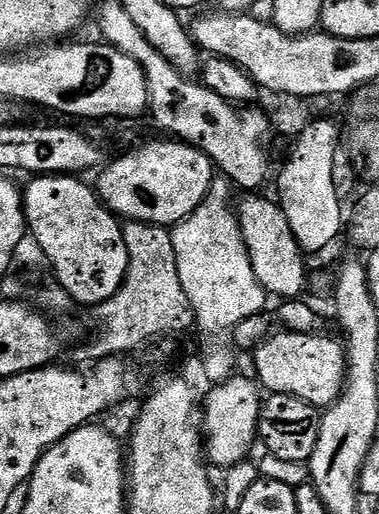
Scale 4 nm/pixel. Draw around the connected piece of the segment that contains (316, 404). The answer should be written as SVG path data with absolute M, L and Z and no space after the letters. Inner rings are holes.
M274 331L255 349L256 379L260 387L266 393L294 396L315 409L328 410L340 398L341 389L345 386L347 352L342 341L340 344L329 336L321 336L322 334L280 331Z

